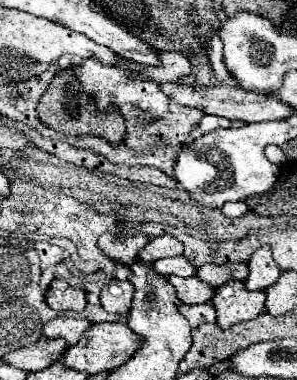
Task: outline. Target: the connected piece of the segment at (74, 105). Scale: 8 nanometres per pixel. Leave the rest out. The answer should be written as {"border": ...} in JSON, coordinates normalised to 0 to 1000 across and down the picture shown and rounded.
{"border":[[[226,176],[219,187],[199,187],[178,203],[178,213],[165,218],[158,239],[145,245],[145,255],[131,266],[125,297],[131,297],[131,313],[152,318],[172,339],[192,339],[219,355],[340,355],[347,366],[360,366],[380,382],[407,376],[407,366],[421,355],[421,313],[414,313],[407,292],[394,282],[367,282],[354,297],[340,297],[327,287],[327,276],[313,271],[313,261],[300,261],[300,250],[286,250],[286,239],[273,239],[273,224],[259,218],[239,176]]]}

